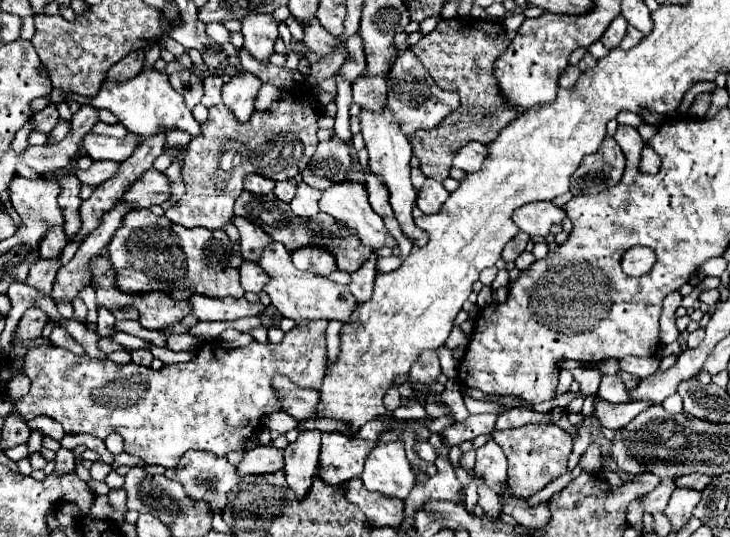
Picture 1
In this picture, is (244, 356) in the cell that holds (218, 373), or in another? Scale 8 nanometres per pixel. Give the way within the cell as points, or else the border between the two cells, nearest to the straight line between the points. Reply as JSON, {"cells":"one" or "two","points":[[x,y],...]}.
{"cells":"one","points":[[231,366]]}

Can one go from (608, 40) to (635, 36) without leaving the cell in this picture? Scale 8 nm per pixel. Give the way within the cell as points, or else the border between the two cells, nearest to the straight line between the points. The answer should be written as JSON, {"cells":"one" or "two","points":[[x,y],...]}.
{"cells":"two","points":[[618,48],[619,43],[623,40],[623,37],[626,35],[626,30],[629,25]]}

